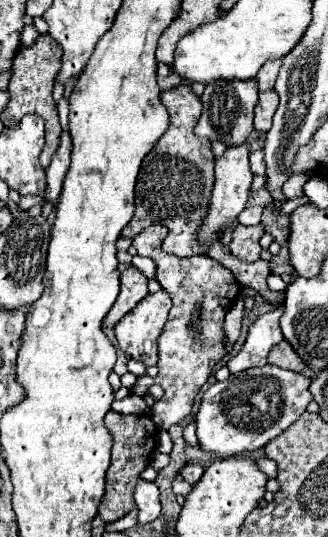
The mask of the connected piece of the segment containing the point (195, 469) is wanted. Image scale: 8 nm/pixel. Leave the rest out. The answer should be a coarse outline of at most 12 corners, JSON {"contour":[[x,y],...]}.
{"contour":[[185,464],[181,476],[189,484],[197,484],[205,468],[199,464]]}

